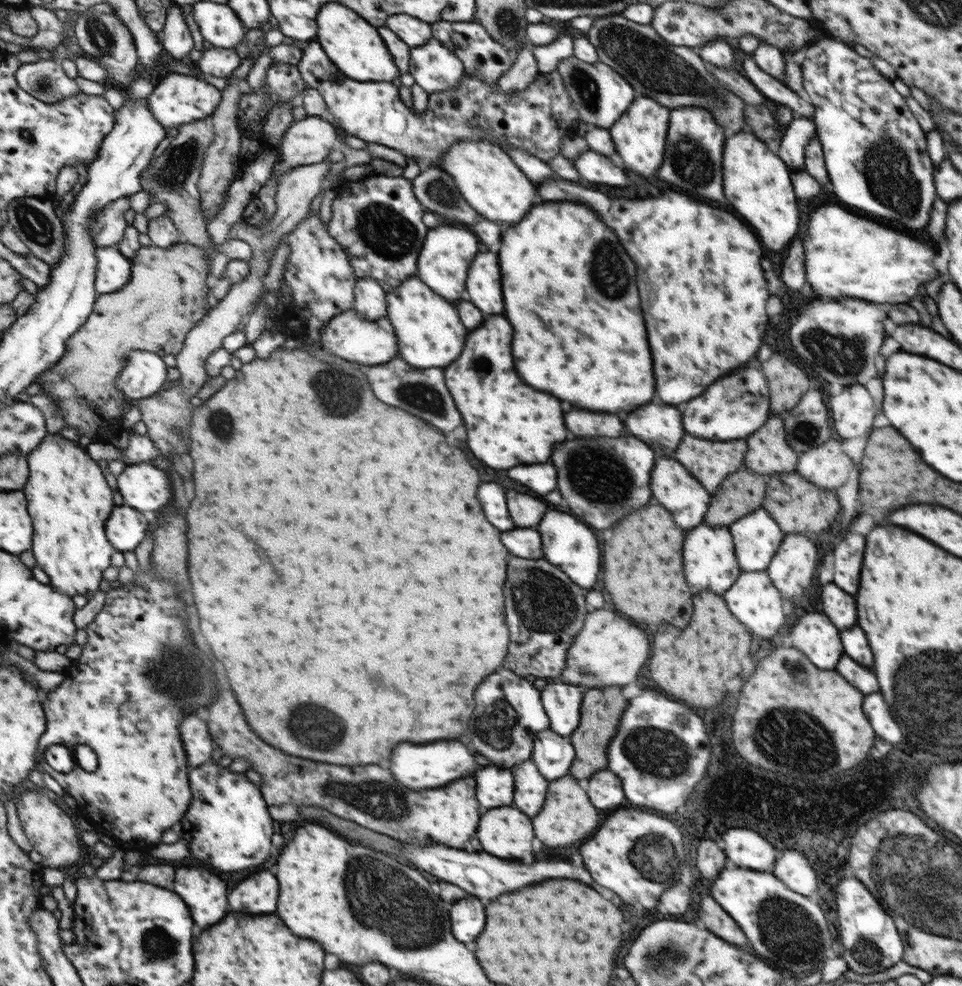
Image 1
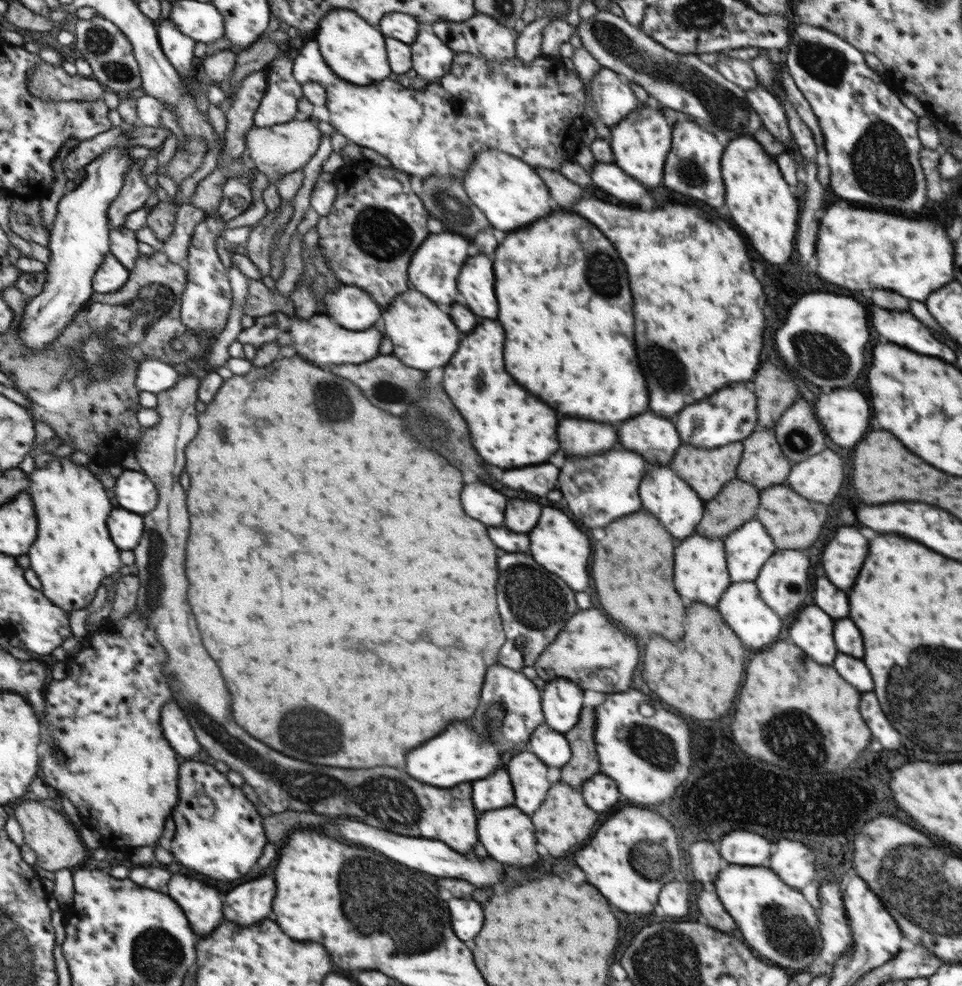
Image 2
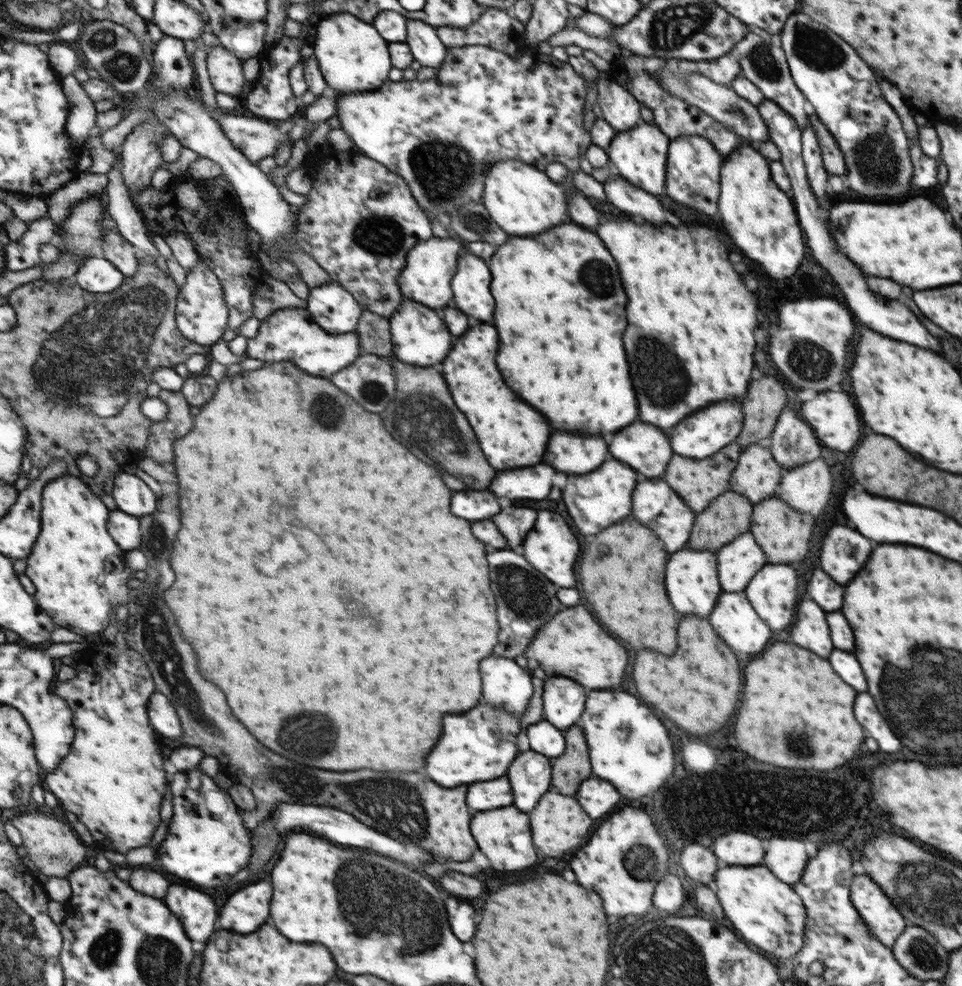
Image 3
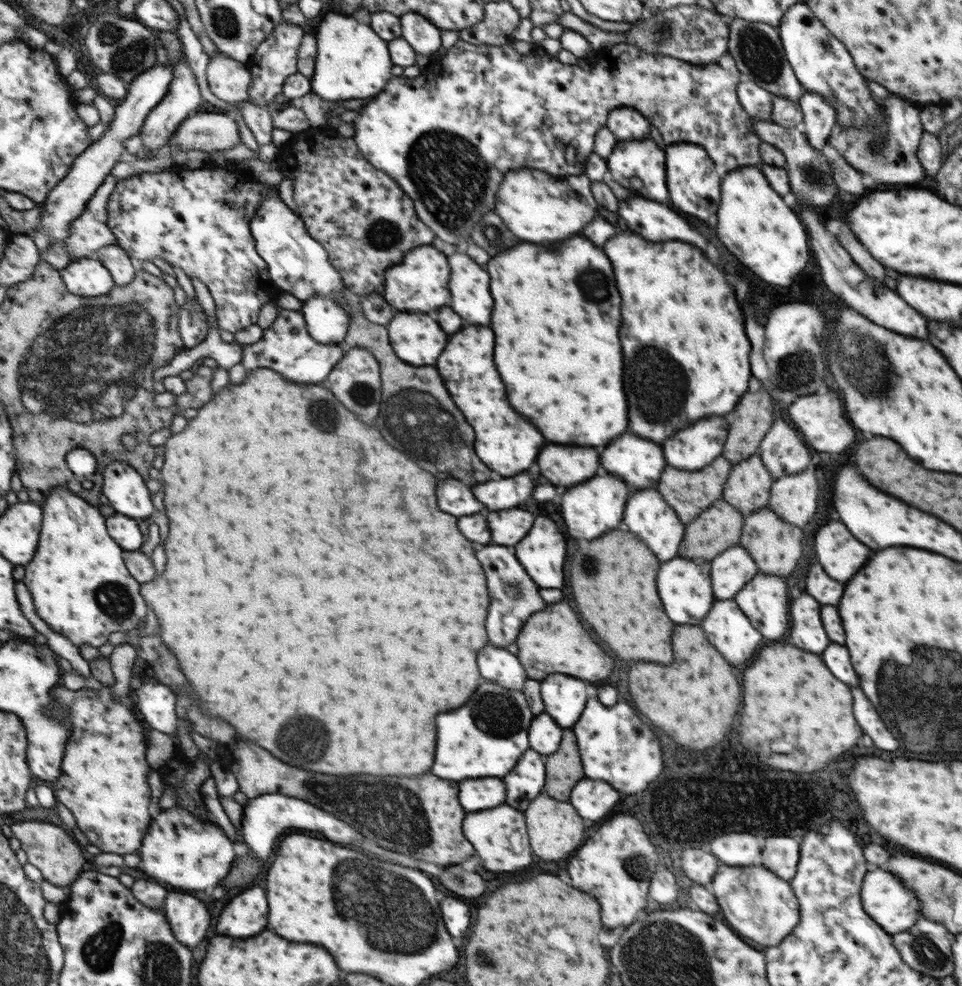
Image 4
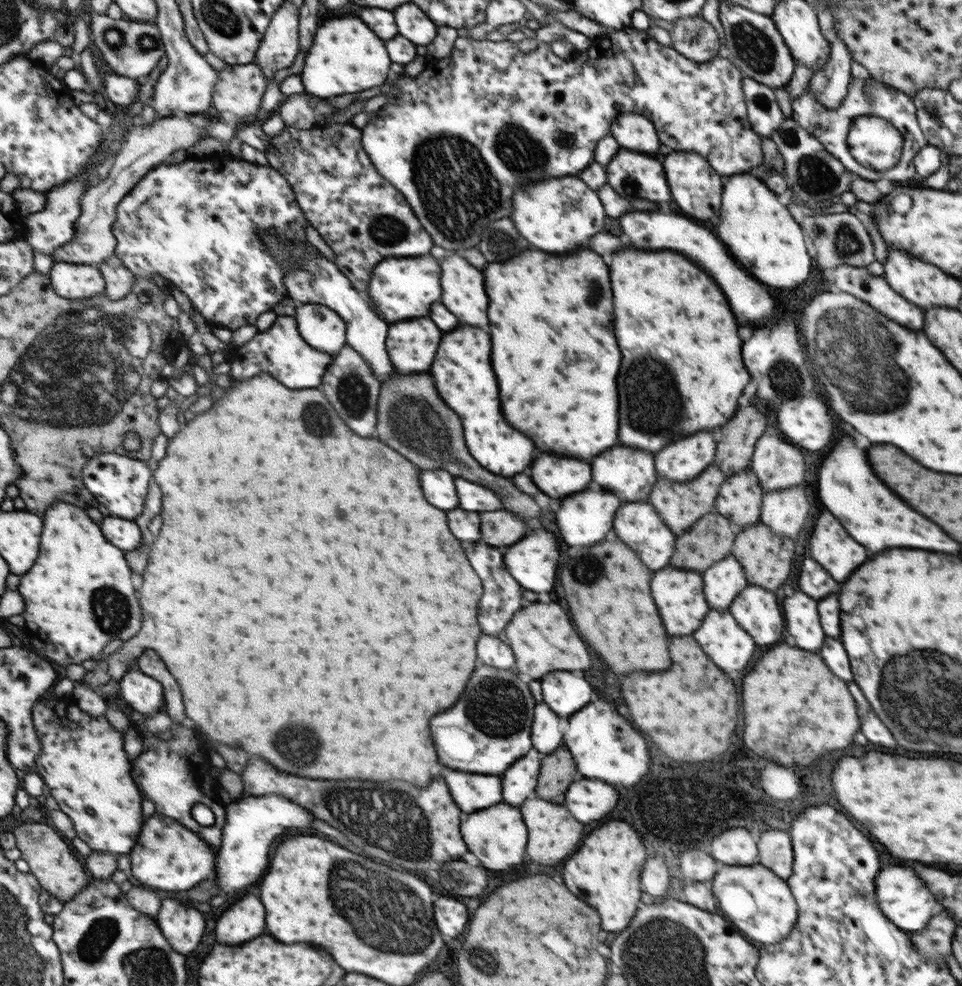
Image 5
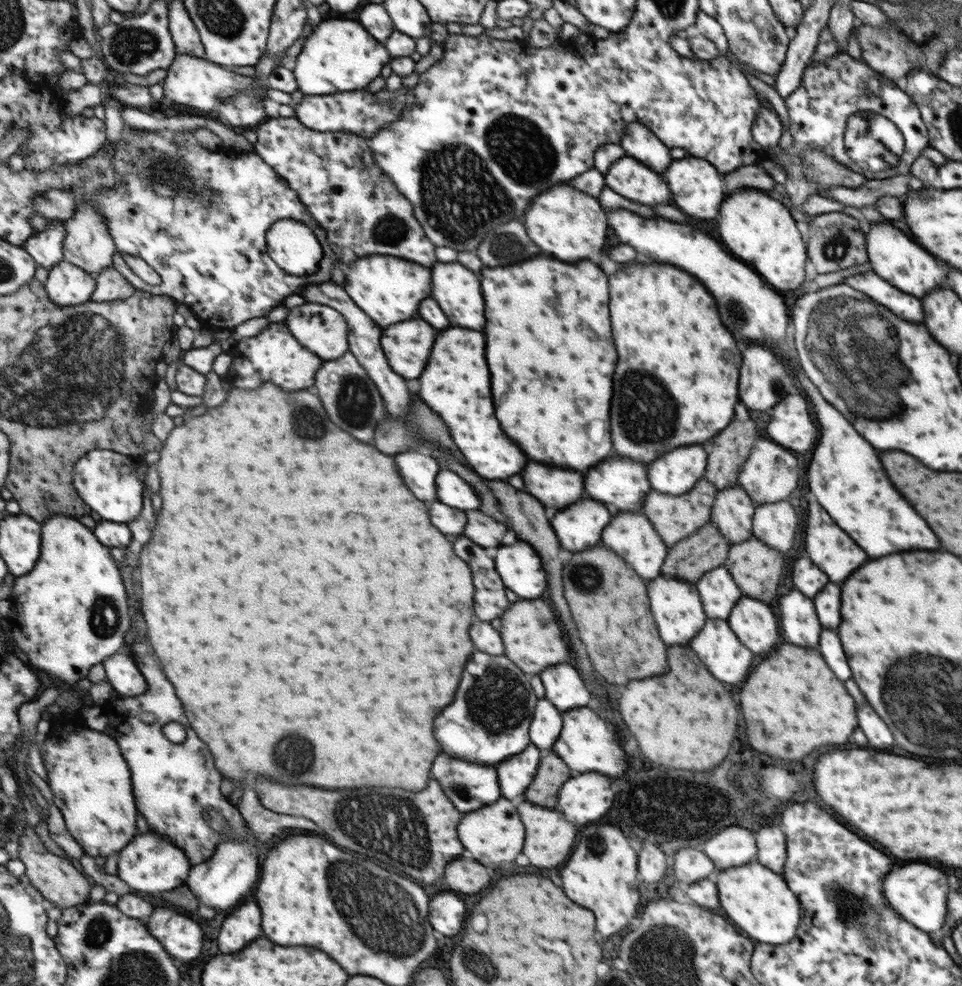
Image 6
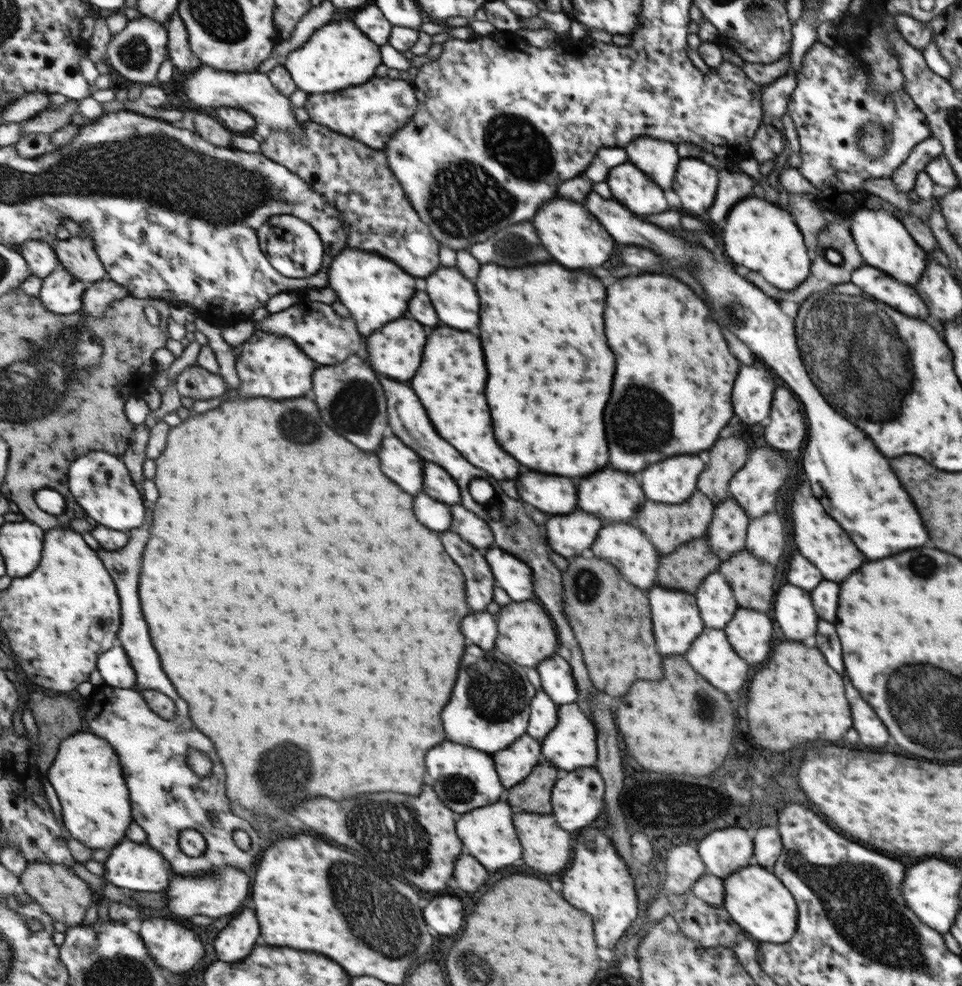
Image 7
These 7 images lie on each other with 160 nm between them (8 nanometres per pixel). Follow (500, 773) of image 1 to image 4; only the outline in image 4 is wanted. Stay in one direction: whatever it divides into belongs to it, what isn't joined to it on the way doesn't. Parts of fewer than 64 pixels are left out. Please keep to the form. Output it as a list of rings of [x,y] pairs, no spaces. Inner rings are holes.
[[[495,778],[463,780],[463,784],[459,784],[459,796],[463,796],[463,808],[467,808],[467,812],[487,810],[505,802],[505,786]]]

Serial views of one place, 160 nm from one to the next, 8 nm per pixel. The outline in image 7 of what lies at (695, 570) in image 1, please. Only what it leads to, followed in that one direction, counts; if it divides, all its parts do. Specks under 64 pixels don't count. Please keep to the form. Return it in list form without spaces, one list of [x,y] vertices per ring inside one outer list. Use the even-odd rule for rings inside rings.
[[[657,585],[649,588],[647,592],[651,598],[653,636],[659,636],[659,652],[663,652],[665,656],[669,656],[669,654],[683,655],[704,627],[694,594],[677,589],[659,588]]]

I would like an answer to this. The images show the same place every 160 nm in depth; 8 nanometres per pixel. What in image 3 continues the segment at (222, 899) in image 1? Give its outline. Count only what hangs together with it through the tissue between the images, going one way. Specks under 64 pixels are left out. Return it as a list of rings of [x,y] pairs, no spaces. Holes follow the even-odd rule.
[[[171,886],[165,900],[181,920],[191,940],[207,942],[213,936],[219,912],[215,900],[209,894],[189,886]]]

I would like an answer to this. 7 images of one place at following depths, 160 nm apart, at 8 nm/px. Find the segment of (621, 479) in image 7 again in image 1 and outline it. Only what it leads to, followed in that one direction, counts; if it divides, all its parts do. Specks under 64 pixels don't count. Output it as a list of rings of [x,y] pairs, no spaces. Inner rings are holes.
[[[663,402],[643,404],[627,414],[627,434],[647,443],[660,457],[673,456],[683,436],[682,413]]]

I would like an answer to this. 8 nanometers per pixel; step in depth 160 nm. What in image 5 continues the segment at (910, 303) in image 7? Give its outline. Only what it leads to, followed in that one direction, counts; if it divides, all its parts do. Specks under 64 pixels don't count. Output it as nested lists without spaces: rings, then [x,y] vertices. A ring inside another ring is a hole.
[[[848,264],[837,265],[832,271],[837,290],[859,296],[859,300],[871,304],[871,308],[875,308],[879,314],[895,320],[897,324],[903,324],[905,328],[923,328],[923,312],[895,294],[883,276],[874,276],[864,267]]]

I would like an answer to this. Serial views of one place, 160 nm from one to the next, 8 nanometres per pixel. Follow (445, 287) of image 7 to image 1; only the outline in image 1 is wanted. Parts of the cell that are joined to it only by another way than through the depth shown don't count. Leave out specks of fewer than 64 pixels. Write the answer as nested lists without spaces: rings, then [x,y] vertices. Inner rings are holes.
[[[479,252],[479,260],[471,264],[471,276],[467,276],[467,296],[485,314],[501,314],[501,286],[499,286],[497,256],[491,252]]]

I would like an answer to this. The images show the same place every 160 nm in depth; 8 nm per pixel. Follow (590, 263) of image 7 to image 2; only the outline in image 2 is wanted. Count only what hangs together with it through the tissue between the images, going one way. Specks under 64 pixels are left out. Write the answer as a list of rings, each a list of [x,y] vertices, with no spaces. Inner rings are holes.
[[[483,147],[477,151],[470,166],[466,168],[461,183],[469,200],[483,212],[493,228],[511,232],[551,212],[547,204],[547,188],[539,178],[541,177],[538,173],[526,161],[519,160],[519,157],[499,152],[497,148]]]

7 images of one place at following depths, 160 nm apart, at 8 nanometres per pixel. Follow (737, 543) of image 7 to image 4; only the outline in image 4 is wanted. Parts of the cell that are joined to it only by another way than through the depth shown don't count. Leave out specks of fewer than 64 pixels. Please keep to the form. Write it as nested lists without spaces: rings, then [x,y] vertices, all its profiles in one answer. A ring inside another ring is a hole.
[[[755,453],[730,468],[724,483],[722,499],[740,513],[753,512],[769,503],[771,472],[764,467],[762,458]]]

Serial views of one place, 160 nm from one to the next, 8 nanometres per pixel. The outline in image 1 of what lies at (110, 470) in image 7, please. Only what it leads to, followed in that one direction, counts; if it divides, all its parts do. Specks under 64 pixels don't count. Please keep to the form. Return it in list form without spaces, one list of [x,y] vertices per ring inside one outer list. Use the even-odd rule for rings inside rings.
[[[154,462],[128,465],[116,477],[116,488],[123,496],[123,504],[142,513],[153,515],[173,500],[173,486],[167,471]]]

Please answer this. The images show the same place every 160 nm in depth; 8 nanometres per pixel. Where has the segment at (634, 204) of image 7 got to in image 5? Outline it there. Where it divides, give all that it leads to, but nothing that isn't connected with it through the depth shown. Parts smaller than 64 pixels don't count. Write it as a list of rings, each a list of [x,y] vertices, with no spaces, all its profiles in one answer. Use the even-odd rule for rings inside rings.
[[[619,147],[613,158],[604,166],[607,184],[621,198],[631,194],[651,202],[669,200],[668,182],[659,160],[647,154],[637,154]]]

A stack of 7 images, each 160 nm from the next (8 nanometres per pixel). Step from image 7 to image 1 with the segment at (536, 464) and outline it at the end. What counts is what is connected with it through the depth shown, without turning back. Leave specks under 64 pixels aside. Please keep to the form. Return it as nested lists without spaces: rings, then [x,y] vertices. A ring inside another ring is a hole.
[[[545,202],[519,224],[501,234],[499,260],[503,260],[503,292],[507,292],[505,318],[513,328],[511,354],[517,376],[539,388],[593,412],[629,412],[653,398],[651,356],[635,288],[635,266],[621,248],[618,236],[588,206],[577,202]]]

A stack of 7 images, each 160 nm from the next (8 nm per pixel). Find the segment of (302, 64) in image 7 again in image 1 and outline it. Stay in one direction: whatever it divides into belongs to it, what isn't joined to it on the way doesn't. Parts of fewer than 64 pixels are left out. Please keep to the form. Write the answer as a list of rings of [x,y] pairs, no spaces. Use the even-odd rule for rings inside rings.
[[[336,2],[324,4],[318,14],[318,27],[315,40],[323,45],[330,59],[353,80],[380,83],[399,78],[399,68],[394,63],[389,44],[381,38],[382,33],[352,8]]]

